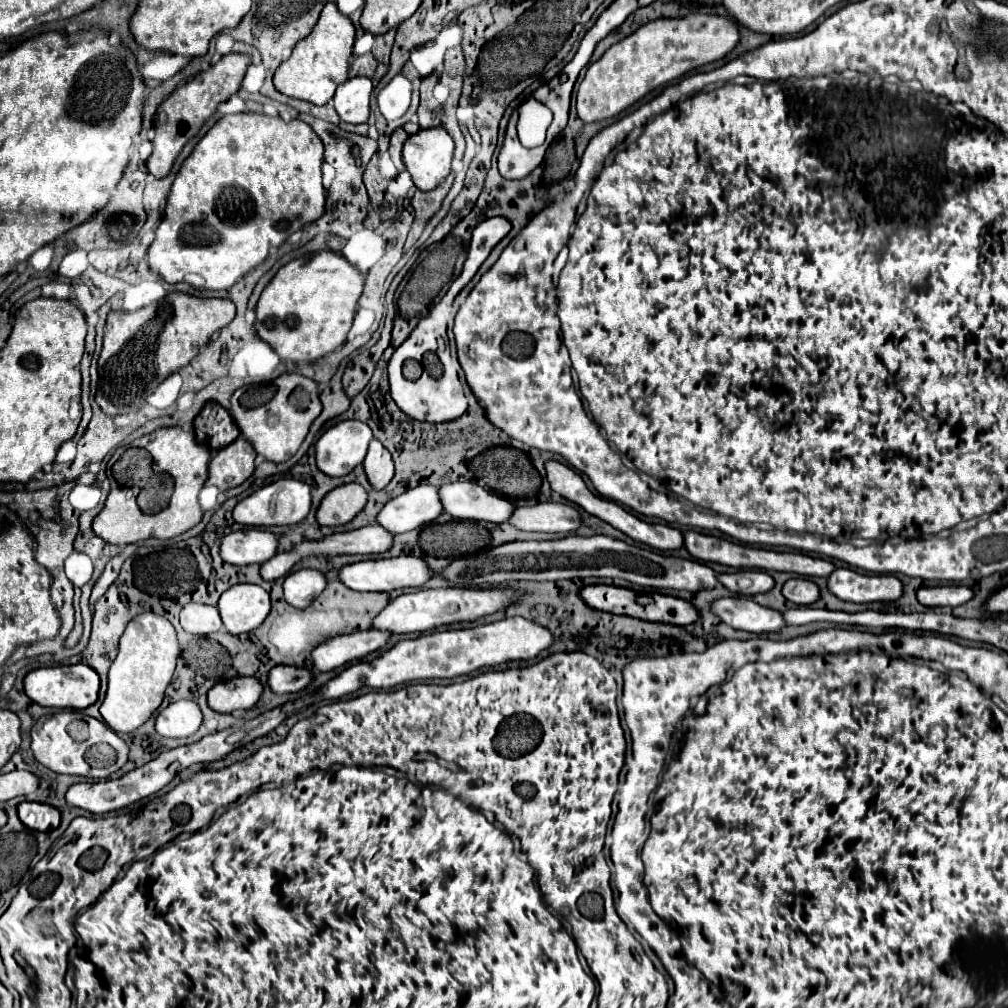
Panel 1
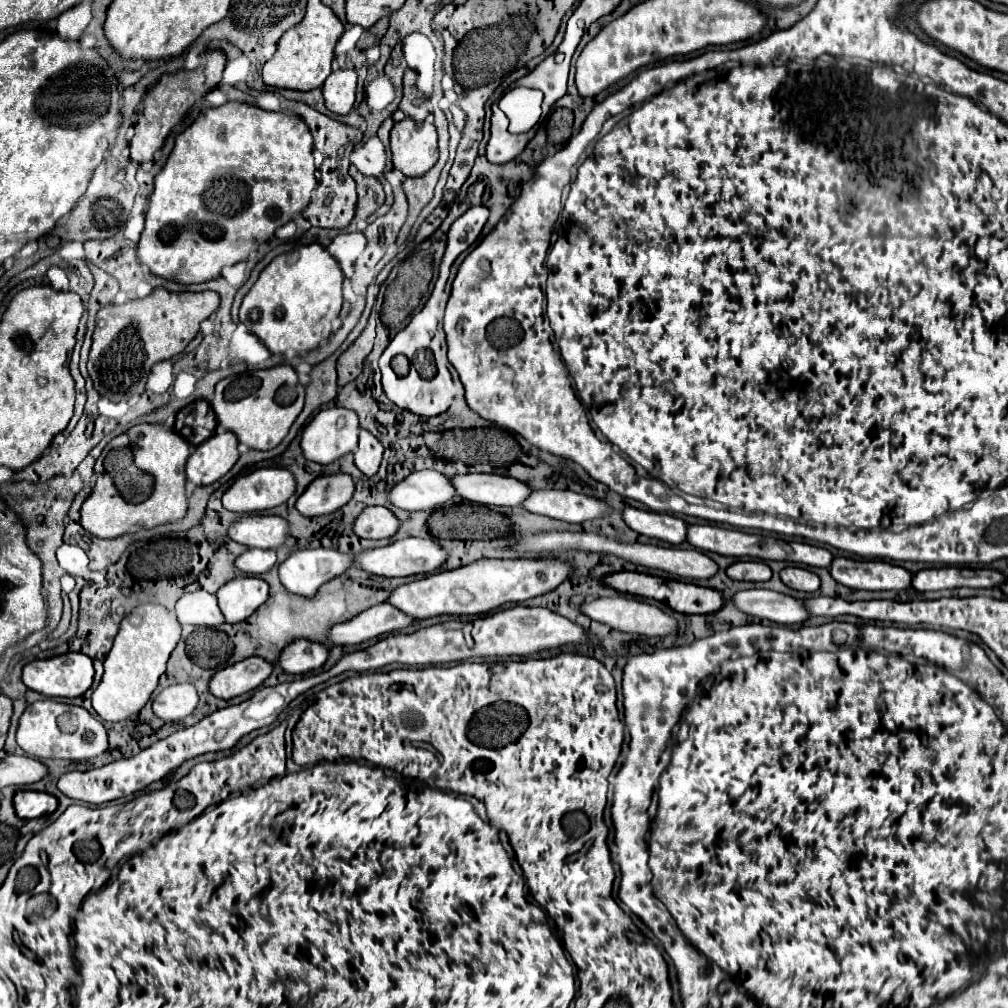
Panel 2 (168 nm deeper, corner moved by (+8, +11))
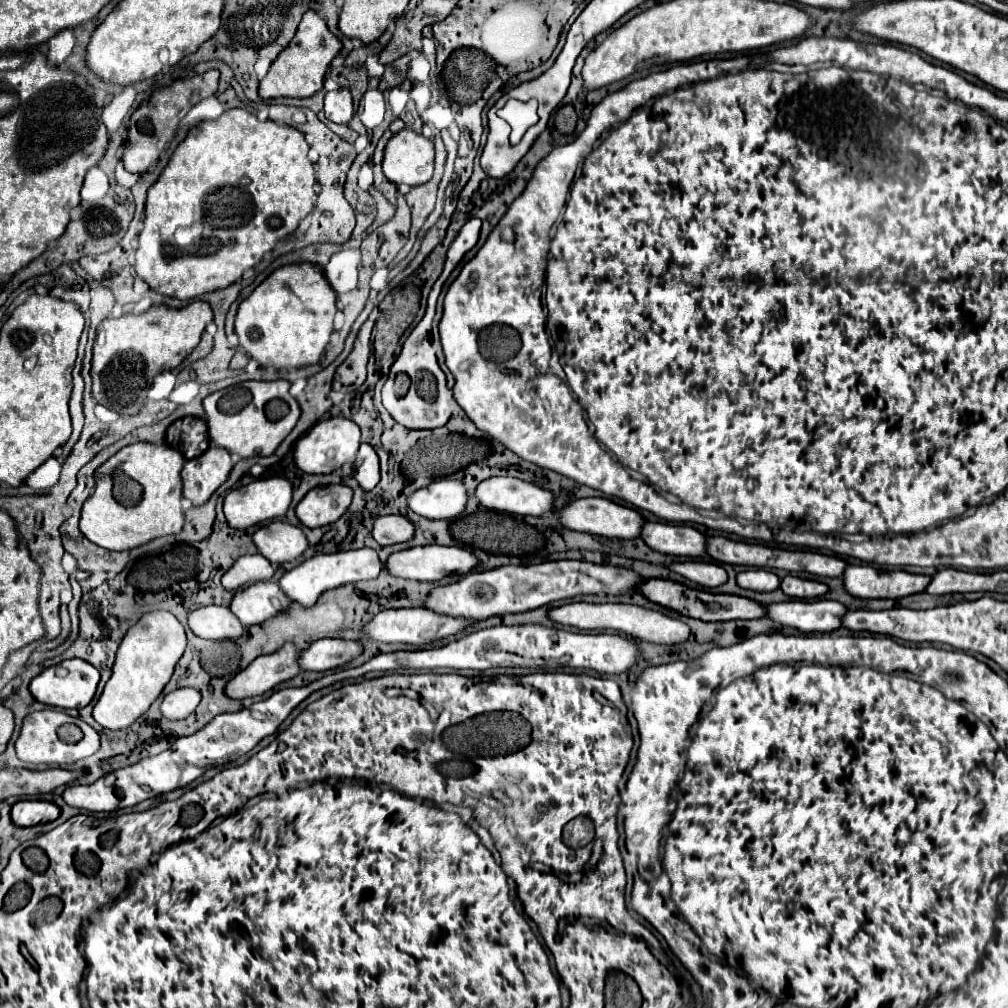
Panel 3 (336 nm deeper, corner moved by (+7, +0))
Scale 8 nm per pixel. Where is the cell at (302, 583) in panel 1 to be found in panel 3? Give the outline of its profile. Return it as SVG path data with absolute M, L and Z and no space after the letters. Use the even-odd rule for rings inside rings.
M356 549L356 551L338 551L338 553L330 553L330 555L314 555L310 559L306 559L304 563L296 565L294 569L290 569L288 573L282 575L282 579L278 581L278 585L282 587L284 593L288 593L288 599L304 605L304 607L312 607L318 597L328 591L328 589L336 589L340 585L348 585L348 583L358 583L364 579L376 579L378 573L382 571L382 561L378 559L374 549Z

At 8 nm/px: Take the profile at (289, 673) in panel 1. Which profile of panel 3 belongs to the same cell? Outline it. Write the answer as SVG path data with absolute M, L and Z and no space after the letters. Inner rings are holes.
M320 639L302 651L298 665L302 671L330 671L342 667L350 659L362 653L360 641L342 641L342 639Z

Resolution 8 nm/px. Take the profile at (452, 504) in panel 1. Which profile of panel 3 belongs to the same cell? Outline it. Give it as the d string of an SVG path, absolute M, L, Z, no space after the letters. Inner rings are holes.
M490 477L476 487L482 507L512 515L544 515L554 505L554 495L534 483L514 477Z

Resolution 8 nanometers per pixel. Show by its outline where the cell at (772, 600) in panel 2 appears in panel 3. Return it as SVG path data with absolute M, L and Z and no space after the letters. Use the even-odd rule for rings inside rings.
M786 601L766 607L768 619L802 633L830 633L840 627L844 613L846 607L838 601Z

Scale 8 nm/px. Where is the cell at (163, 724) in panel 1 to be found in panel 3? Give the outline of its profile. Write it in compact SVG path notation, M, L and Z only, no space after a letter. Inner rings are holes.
M184 687L184 689L170 691L164 697L160 711L166 719L180 721L180 719L186 719L188 715L192 715L194 709L198 707L198 703L200 703L200 691L196 691L192 687Z

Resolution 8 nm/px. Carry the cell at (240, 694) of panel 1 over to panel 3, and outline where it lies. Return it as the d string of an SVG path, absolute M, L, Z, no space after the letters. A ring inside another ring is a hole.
M286 643L286 649L254 659L244 671L236 673L228 681L224 689L226 697L246 699L246 697L264 695L266 691L274 689L278 683L292 679L294 675L300 673L298 657L300 651L296 651L294 645Z

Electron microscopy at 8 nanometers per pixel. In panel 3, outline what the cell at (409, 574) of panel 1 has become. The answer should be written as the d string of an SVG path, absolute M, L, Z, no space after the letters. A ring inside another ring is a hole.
M424 545L392 553L386 561L390 575L414 581L440 581L452 573L468 573L478 565L472 551L462 547Z

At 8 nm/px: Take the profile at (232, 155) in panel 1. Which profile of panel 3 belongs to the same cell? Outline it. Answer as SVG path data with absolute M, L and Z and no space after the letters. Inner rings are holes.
M230 109L216 121L200 121L176 147L162 175L148 189L144 229L134 265L138 277L156 293L182 301L236 283L246 269L252 269L262 261L264 253L274 249L276 241L296 231L300 221L314 209L314 183L316 177L314 165L308 159L308 143L298 129L274 121L258 121L246 109ZM194 221L204 225L202 239L188 247L178 247L174 243L174 231Z

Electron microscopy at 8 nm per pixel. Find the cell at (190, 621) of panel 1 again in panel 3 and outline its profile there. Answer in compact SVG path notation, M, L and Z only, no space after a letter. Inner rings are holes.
M206 605L188 613L188 627L202 639L238 639L244 633L240 621L228 607Z

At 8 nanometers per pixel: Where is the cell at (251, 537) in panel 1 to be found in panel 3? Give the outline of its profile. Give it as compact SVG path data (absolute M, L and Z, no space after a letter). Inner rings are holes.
M272 521L270 525L260 527L252 535L252 541L258 547L258 553L274 565L300 557L308 547L302 529L284 521Z

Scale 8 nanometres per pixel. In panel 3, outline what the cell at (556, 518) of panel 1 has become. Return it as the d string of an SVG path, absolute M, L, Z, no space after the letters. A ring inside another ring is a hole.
M604 497L578 499L564 509L554 509L558 521L570 531L584 531L602 537L634 539L640 535L644 519L636 509L618 505Z

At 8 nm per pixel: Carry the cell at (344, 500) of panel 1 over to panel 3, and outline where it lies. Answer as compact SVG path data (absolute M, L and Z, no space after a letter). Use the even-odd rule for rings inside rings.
M346 485L316 487L296 507L296 517L302 525L314 529L340 519L352 503L352 489Z

